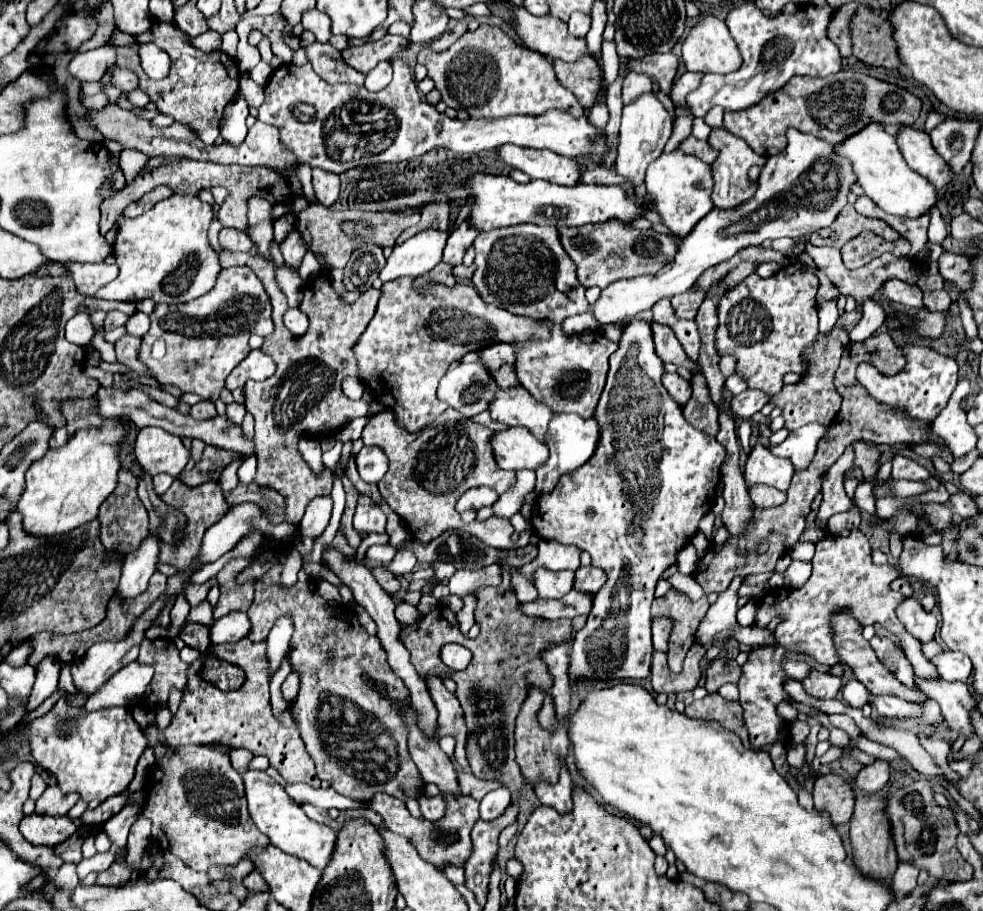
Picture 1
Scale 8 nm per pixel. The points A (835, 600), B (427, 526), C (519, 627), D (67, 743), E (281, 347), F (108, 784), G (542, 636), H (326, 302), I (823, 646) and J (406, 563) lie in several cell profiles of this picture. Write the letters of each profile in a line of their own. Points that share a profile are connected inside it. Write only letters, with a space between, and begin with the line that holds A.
A I
B
C G
D F
E H
J

